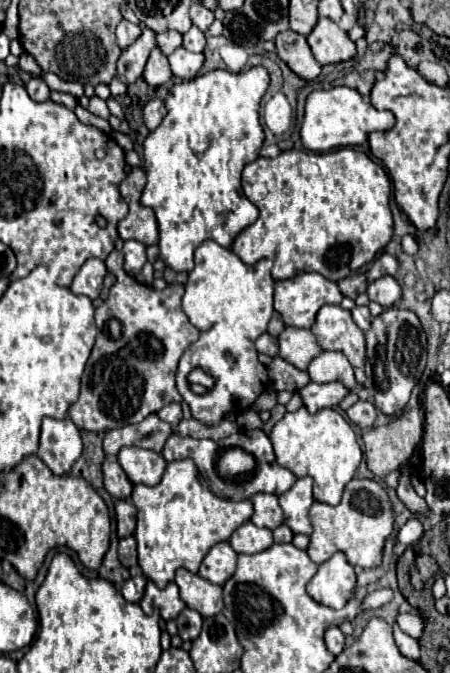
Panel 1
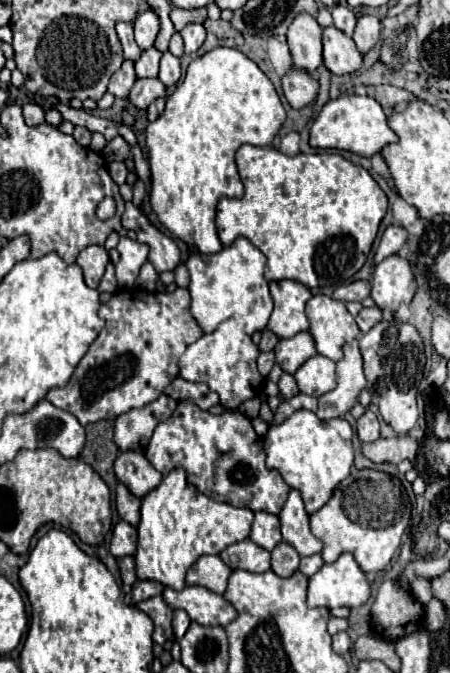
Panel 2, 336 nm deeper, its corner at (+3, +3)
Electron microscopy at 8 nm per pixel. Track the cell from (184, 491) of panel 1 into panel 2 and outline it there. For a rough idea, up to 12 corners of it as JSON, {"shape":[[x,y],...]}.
{"shape":[[175,468],[141,502],[139,580],[185,588],[201,554],[251,532]]}

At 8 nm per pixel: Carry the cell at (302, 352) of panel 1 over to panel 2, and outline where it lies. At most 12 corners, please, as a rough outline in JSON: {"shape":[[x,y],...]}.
{"shape":[[309,332],[281,338],[273,352],[285,372],[295,374],[317,354]]}

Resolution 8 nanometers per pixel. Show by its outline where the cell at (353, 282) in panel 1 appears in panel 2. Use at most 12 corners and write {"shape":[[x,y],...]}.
{"shape":[[355,280],[333,292],[335,300],[361,302],[371,292],[367,280]]}

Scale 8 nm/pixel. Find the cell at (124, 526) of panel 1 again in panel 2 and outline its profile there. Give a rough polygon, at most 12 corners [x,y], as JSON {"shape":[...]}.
{"shape":[[121,520],[113,528],[111,554],[135,554],[137,530]]}

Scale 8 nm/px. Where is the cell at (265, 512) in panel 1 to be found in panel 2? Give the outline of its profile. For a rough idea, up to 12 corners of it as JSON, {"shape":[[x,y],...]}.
{"shape":[[255,512],[249,538],[273,550],[281,542],[279,518]]}

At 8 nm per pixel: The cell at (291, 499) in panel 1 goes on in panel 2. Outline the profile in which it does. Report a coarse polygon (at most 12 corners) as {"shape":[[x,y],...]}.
{"shape":[[299,490],[279,512],[283,540],[301,556],[321,552]]}

